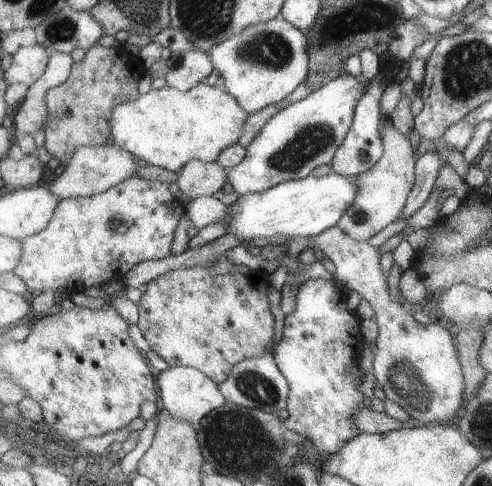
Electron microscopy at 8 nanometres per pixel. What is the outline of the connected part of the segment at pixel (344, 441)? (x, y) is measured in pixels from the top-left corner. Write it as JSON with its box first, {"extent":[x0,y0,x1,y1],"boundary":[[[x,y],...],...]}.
{"extent":[273,278,369,468],"boundary":[[[327,278],[305,282],[299,288],[299,308],[295,310],[295,314],[287,316],[281,338],[273,350],[281,372],[287,376],[291,384],[291,396],[289,396],[289,408],[287,408],[289,418],[285,420],[285,428],[309,438],[315,444],[319,456],[323,458],[321,468],[325,468],[327,460],[331,460],[331,456],[341,452],[349,444],[349,440],[363,434],[363,430],[355,422],[355,416],[359,414],[363,404],[367,404],[367,398],[369,398],[359,390],[359,386],[365,380],[365,372],[359,368],[359,354],[367,344],[367,340],[361,334],[363,318],[359,318],[357,312],[349,310],[347,294],[349,290],[337,288],[333,280],[327,280]]]}

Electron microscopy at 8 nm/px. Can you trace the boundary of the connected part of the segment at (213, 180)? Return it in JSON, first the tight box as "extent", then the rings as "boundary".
{"extent":[179,160,229,200],"boundary":[[[193,160],[191,164],[185,164],[179,178],[179,190],[193,200],[197,198],[211,198],[213,194],[219,194],[225,182],[229,180],[229,170],[217,160],[217,162],[203,162]]]}

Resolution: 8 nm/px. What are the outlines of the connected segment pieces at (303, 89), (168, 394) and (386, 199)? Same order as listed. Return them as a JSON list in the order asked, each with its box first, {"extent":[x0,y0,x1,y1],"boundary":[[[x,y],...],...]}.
[{"extent":[239,84,313,148],"boundary":[[[301,84],[301,86],[297,88],[295,96],[287,98],[287,100],[285,100],[285,104],[273,104],[273,106],[263,108],[263,110],[261,110],[261,112],[257,112],[257,114],[251,114],[251,118],[249,118],[249,120],[247,120],[247,124],[245,124],[245,134],[243,134],[243,138],[239,140],[239,144],[243,144],[245,148],[249,148],[249,146],[255,142],[255,138],[263,132],[263,128],[269,124],[269,120],[271,120],[271,118],[275,118],[279,112],[283,112],[283,106],[287,106],[287,104],[291,104],[291,102],[295,102],[295,100],[307,98],[309,94],[313,94],[313,92],[311,92],[311,88],[309,88],[307,84]]]},{"extent":[157,366,229,426],"boundary":[[[175,366],[159,374],[157,380],[159,380],[159,392],[161,392],[161,408],[167,408],[169,412],[173,412],[173,416],[179,418],[181,422],[191,422],[199,426],[199,422],[203,422],[211,412],[215,412],[223,404],[229,404],[221,386],[199,368]]]},{"extent":[337,122,419,242],"boundary":[[[393,122],[383,128],[383,140],[385,140],[385,154],[383,158],[365,174],[357,176],[359,184],[359,196],[351,204],[349,212],[339,220],[337,226],[341,226],[351,238],[357,242],[367,242],[375,234],[379,234],[383,228],[387,228],[391,222],[403,216],[403,210],[407,208],[409,196],[415,190],[417,182],[417,164],[419,156],[413,150],[411,140],[405,132],[401,132]]]}]

